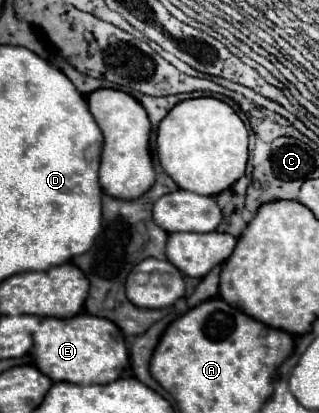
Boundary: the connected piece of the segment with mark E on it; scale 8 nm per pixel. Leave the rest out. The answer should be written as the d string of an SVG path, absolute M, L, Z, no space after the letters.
M75 315L67 321L59 321L55 317L39 317L39 325L31 333L31 349L25 354L30 354L35 362L35 367L51 377L51 381L67 381L67 383L77 383L77 385L91 385L91 383L111 383L121 377L123 369L129 365L129 355L127 355L127 345L121 329L103 317L95 315Z

